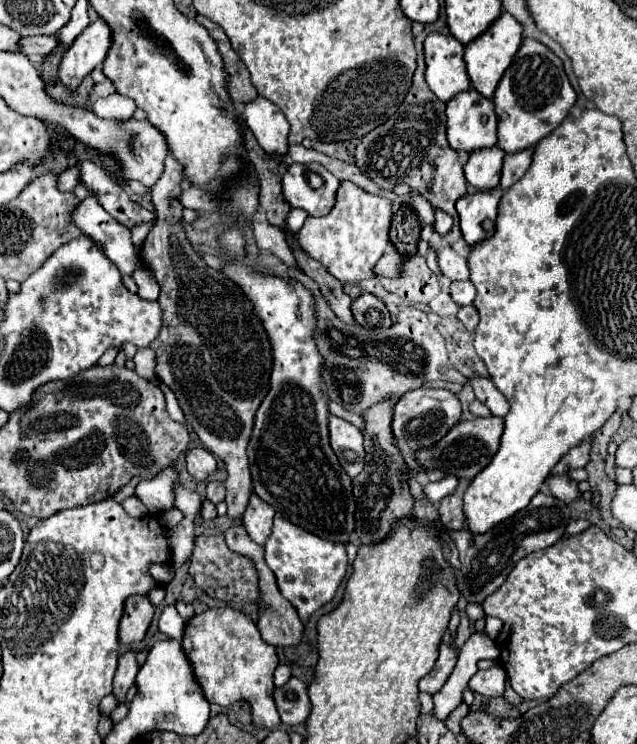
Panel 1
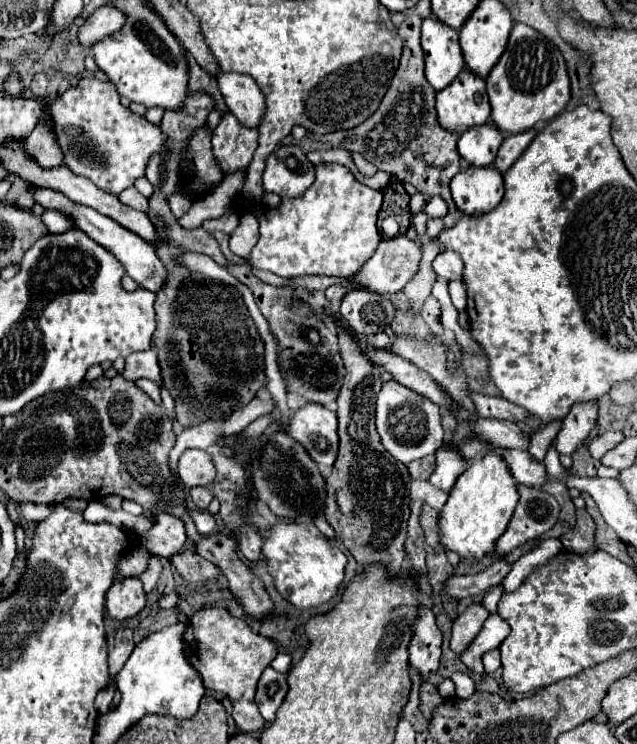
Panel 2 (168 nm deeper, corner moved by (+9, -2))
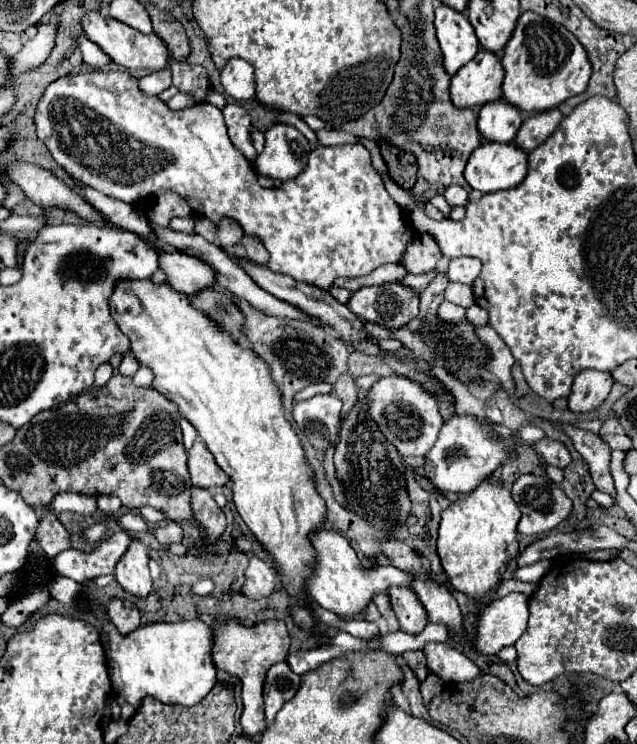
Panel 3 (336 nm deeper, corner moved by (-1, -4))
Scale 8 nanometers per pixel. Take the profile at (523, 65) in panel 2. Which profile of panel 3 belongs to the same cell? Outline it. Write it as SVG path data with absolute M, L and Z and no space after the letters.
M524 11L518 17L516 29L502 51L502 67L506 71L504 97L524 113L558 107L568 97L582 93L592 75L592 65L582 43L564 25L552 23L534 11Z

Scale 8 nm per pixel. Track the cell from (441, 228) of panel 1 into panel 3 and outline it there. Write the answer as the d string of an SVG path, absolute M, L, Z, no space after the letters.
M450 185L450 187L446 187L444 197L446 197L446 201L448 201L452 207L456 207L456 205L466 205L466 203L468 203L468 193L466 193L466 189L460 187L460 185Z

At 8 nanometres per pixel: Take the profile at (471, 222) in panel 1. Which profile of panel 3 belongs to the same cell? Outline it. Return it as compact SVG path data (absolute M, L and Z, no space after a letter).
M484 141L478 149L474 149L474 153L468 159L468 165L464 169L464 177L470 183L472 189L478 189L482 193L490 193L490 191L500 191L500 189L512 189L516 185L520 185L520 181L526 177L528 171L528 153L520 151L518 145L514 143L490 143Z

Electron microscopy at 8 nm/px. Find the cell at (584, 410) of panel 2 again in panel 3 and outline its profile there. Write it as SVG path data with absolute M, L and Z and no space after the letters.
M582 371L578 377L574 377L572 393L568 397L568 407L572 411L592 411L596 409L610 393L612 389L612 375L602 371Z

